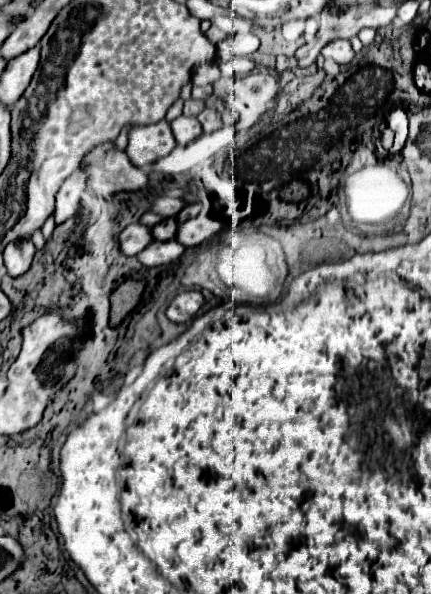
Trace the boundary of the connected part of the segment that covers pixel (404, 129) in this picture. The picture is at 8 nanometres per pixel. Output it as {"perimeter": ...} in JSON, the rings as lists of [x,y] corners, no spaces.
{"perimeter":[[[394,107],[388,117],[388,127],[394,131],[394,145],[390,149],[390,153],[400,153],[404,143],[406,143],[406,137],[408,137],[408,117],[406,117],[406,111],[402,107]]]}

